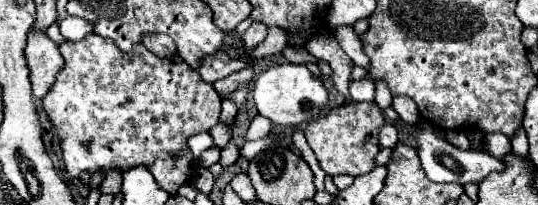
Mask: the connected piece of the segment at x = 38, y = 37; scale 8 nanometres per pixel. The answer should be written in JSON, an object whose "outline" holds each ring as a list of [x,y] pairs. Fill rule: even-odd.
{"outline":[[[30,32],[26,44],[26,64],[30,68],[32,96],[40,100],[50,90],[64,64],[58,44],[52,42],[46,32]]]}

